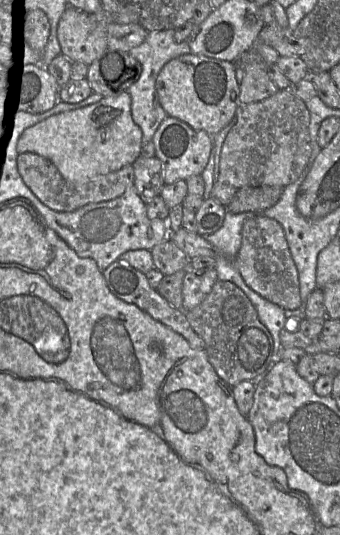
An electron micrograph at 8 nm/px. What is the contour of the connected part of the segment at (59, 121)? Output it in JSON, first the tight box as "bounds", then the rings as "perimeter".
{"bounds":[25,92,142,183],"perimeter":[[[125,92],[103,97],[91,105],[54,114],[31,130],[25,153],[37,154],[51,161],[63,178],[72,183],[85,183],[98,176],[132,165],[140,157],[142,130],[131,115],[131,98]]]}

